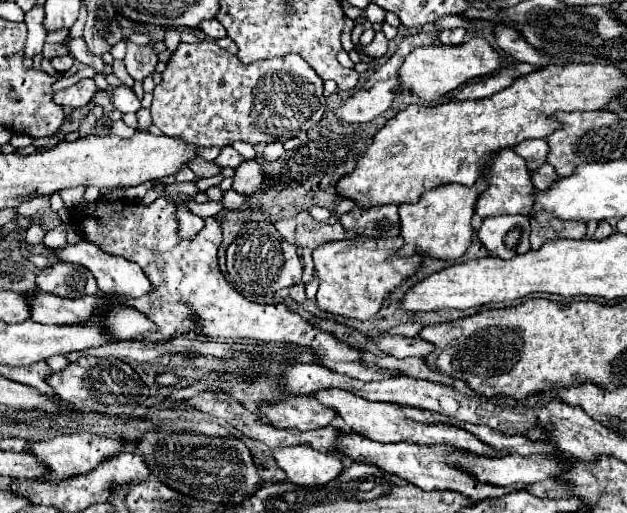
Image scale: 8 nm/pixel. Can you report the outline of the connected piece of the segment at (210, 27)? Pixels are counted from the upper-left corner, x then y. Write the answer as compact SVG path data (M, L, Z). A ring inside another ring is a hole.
M204 20L200 24L200 30L210 38L224 38L226 36L226 30L218 20Z

